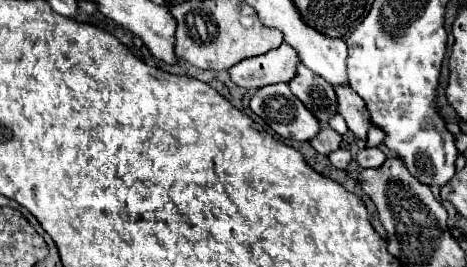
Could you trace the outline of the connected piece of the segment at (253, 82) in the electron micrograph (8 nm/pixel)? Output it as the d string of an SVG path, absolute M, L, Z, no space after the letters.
M283 43L281 47L257 55L257 57L247 57L243 61L239 61L237 65L233 65L229 69L231 81L239 87L245 89L259 89L265 85L273 85L279 81L289 83L295 75L297 75L297 65L299 65L299 57L295 53L295 49L287 43Z

